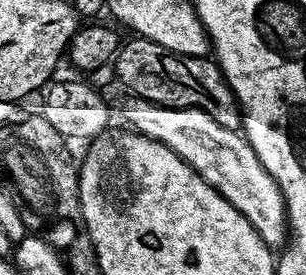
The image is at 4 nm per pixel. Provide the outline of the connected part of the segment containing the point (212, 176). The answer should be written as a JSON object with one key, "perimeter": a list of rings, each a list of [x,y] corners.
{"perimeter":[[[125,95],[122,99],[121,117],[129,124],[126,126],[130,130],[171,147],[171,151],[175,151],[179,159],[183,159],[203,180],[211,183],[211,187],[215,187],[215,191],[219,191],[219,195],[223,195],[223,199],[227,199],[227,203],[231,203],[231,207],[235,207],[235,211],[239,211],[243,219],[247,219],[247,223],[251,223],[251,227],[259,231],[263,243],[270,249],[277,251],[284,246],[289,235],[289,221],[285,217],[285,200],[275,179],[271,179],[263,163],[259,163],[259,155],[255,155],[255,151],[240,132],[227,131],[227,127],[219,127],[219,123],[215,123],[211,115],[198,109],[172,109],[132,95]]]}

